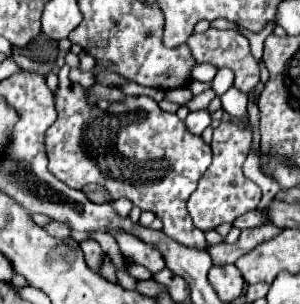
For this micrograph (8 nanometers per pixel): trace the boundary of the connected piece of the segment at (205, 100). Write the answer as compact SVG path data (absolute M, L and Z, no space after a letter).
M207 90L207 92L199 94L199 96L193 96L185 106L187 106L191 112L193 112L193 110L201 110L201 108L207 108L213 98L215 98L215 92L213 92L213 90Z

